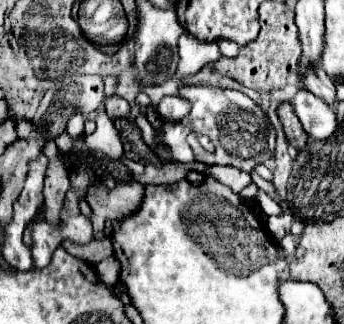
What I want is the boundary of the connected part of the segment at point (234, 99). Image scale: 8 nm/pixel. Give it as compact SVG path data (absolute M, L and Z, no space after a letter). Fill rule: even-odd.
M184 86L180 90L180 96L192 102L192 110L182 118L182 124L190 128L188 144L194 150L196 162L228 164L252 172L256 164L264 164L274 156L276 132L268 122L264 110L246 94L214 86ZM198 136L208 136L216 146L214 152L206 152L198 142Z

